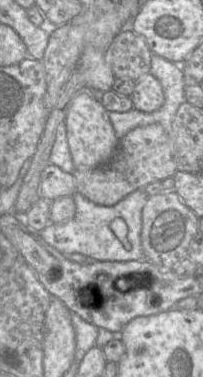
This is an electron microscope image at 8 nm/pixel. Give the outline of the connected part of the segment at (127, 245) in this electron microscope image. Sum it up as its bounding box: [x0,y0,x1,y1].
[40,188,148,261]

